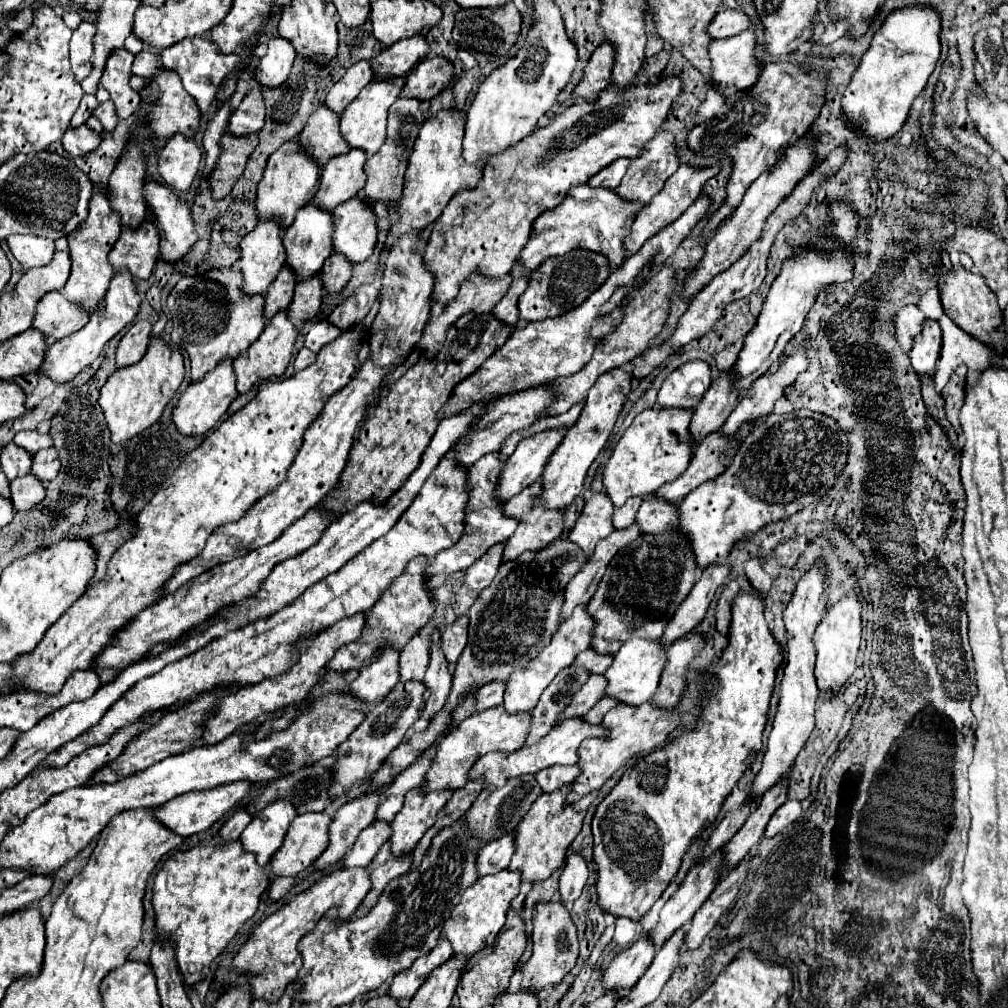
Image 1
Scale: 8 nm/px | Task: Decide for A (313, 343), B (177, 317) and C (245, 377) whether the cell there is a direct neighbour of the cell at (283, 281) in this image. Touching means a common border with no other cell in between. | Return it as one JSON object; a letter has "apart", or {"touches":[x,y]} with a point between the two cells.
{"A":"apart","B":{"touches":[263,310]},"C":{"touches":[275,314]}}

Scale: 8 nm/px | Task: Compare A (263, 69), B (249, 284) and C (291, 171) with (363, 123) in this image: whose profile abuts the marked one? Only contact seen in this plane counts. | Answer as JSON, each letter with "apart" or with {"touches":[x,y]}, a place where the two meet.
{"A":"apart","B":"apart","C":"apart"}

